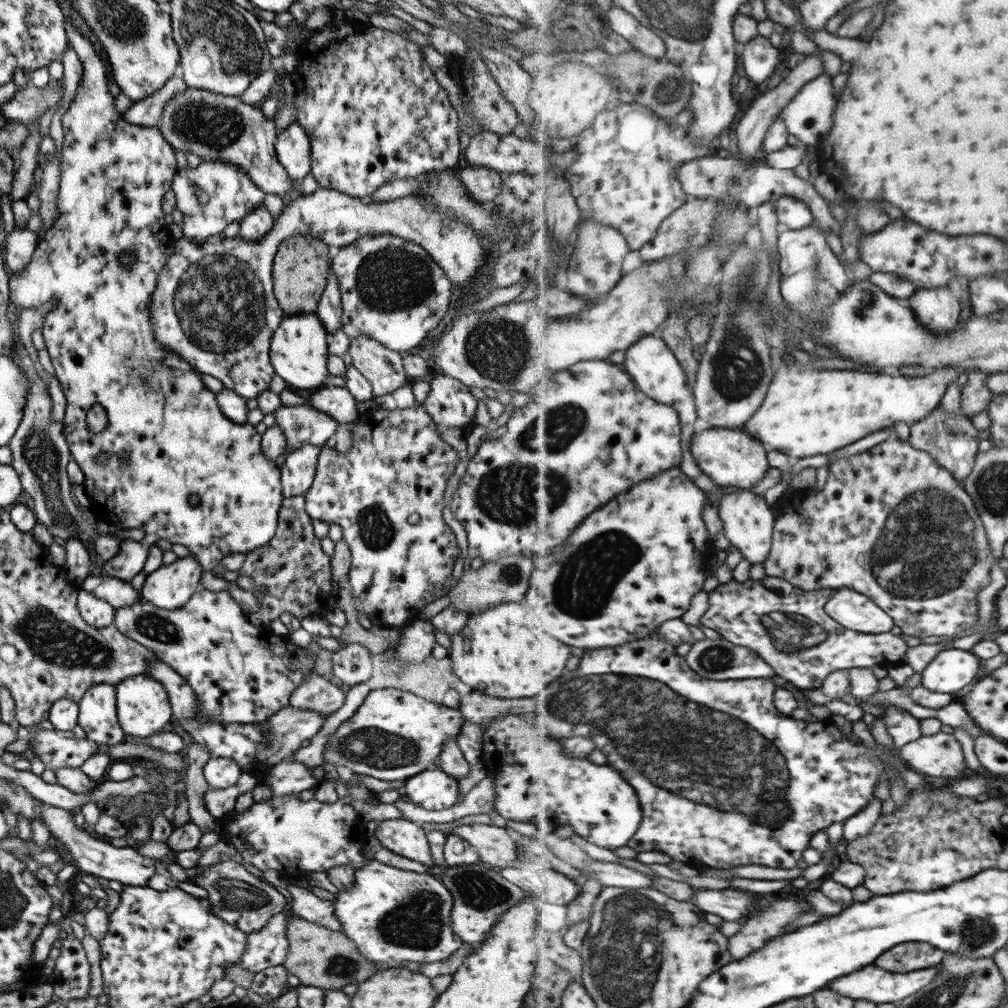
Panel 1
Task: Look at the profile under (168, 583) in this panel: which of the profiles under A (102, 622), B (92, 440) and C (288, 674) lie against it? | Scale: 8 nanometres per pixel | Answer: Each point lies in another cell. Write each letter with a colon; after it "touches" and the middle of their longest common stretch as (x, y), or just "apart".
A: apart
B: touches (197, 562)
C: touches (167, 609)

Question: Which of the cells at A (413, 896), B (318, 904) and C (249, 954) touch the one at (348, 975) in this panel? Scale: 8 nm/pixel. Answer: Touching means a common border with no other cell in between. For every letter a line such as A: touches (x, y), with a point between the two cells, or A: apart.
A: touches (358, 950)
B: touches (317, 924)
C: touches (287, 942)

